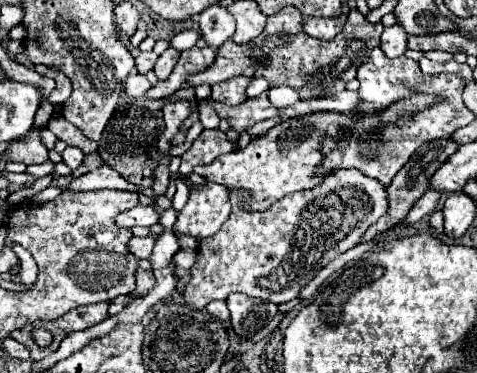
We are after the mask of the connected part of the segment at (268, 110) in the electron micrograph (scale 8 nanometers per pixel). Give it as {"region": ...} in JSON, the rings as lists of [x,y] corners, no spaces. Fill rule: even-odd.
{"region":[[[269,89],[255,98],[251,98],[239,104],[239,106],[227,106],[223,102],[215,102],[213,98],[207,98],[207,102],[215,108],[219,118],[229,122],[229,128],[243,134],[253,124],[269,120],[273,116],[279,116],[279,110],[269,100]]]}

